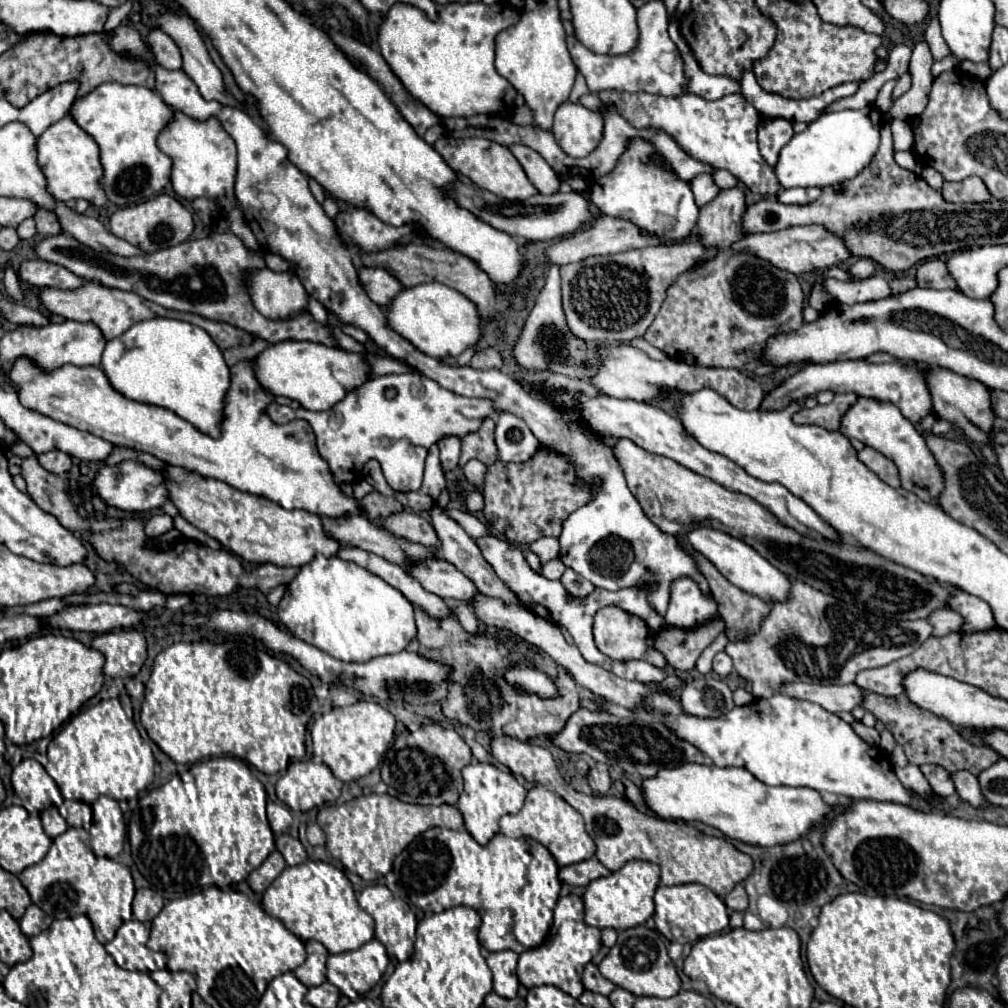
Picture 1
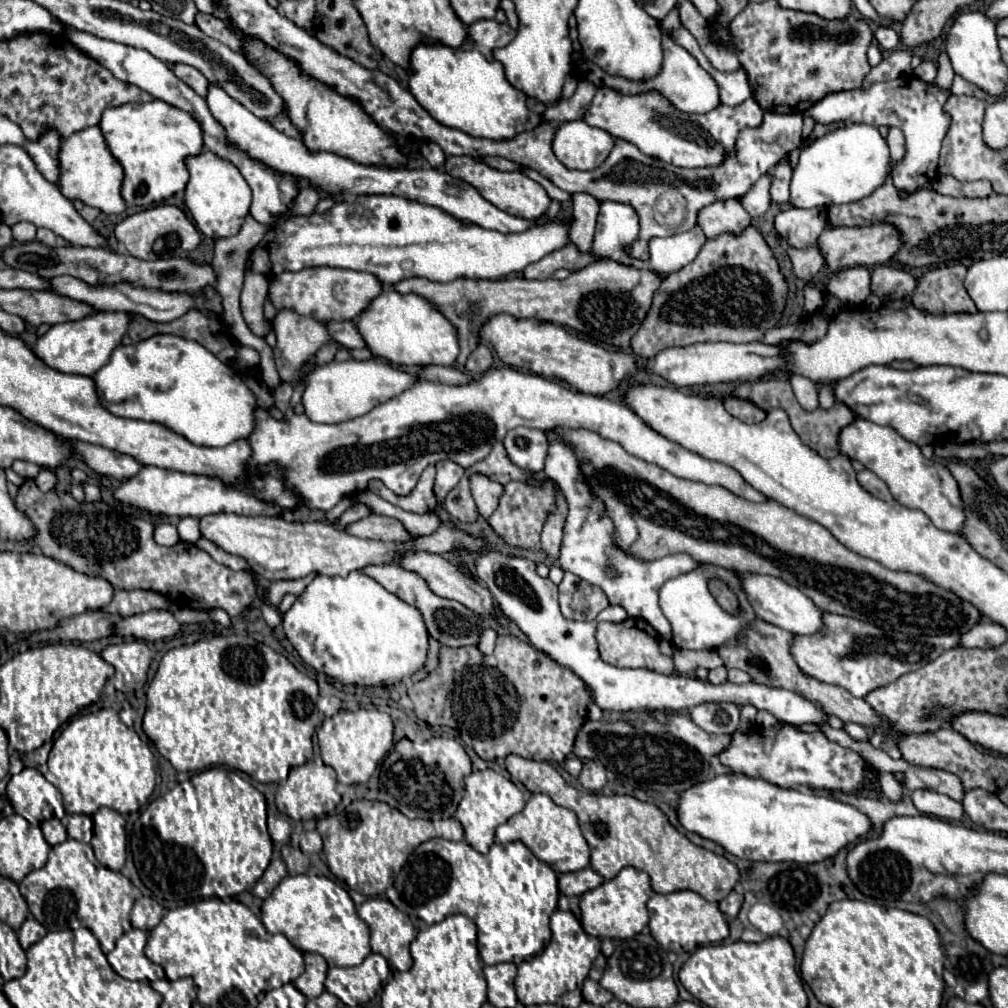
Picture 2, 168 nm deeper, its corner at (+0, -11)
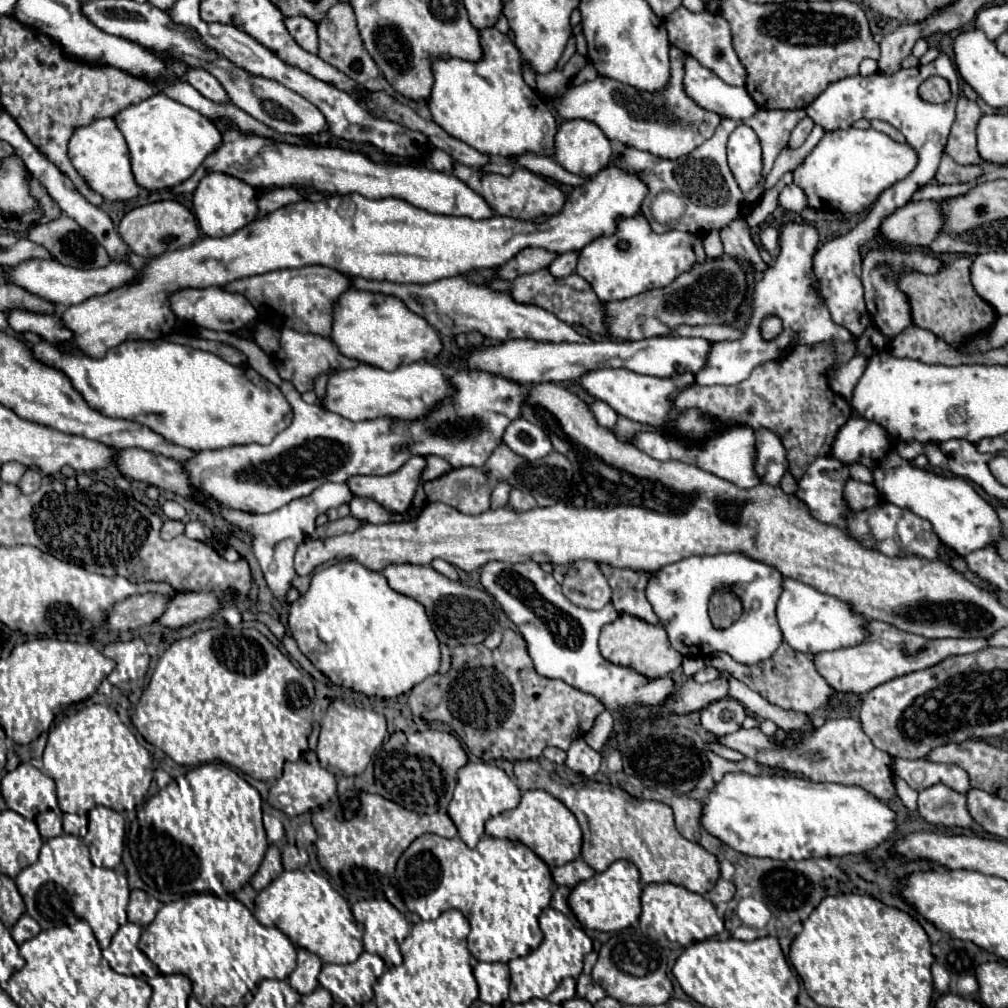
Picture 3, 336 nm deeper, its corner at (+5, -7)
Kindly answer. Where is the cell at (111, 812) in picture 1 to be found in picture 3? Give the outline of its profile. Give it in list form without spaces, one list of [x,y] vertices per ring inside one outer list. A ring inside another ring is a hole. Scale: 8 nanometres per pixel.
[[[95,806],[89,812],[89,834],[85,844],[91,852],[91,862],[103,868],[115,868],[121,862],[125,838],[125,820],[119,812]]]

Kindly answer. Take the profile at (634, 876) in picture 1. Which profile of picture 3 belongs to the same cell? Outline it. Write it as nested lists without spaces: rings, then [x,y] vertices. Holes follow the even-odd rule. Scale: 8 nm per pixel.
[[[629,860],[613,862],[605,872],[595,874],[593,878],[577,884],[569,896],[569,906],[583,928],[601,930],[601,932],[617,932],[633,926],[641,914],[641,890],[643,884],[639,880],[639,870]]]

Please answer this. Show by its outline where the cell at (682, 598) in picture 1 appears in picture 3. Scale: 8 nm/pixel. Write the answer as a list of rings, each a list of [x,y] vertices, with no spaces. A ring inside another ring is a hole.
[[[741,554],[691,556],[663,566],[647,584],[647,600],[659,616],[671,646],[683,656],[701,656],[709,652],[727,652],[741,664],[755,664],[769,658],[783,640],[775,618],[775,604],[781,594],[781,574],[757,560]],[[729,586],[739,598],[747,598],[741,618],[729,628],[715,628],[707,614],[707,602],[713,590]]]

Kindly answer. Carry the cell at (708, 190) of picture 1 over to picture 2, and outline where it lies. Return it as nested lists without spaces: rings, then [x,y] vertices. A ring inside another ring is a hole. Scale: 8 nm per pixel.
[[[716,200],[700,210],[698,224],[706,238],[712,240],[720,234],[742,234],[752,224],[752,218],[738,200]]]

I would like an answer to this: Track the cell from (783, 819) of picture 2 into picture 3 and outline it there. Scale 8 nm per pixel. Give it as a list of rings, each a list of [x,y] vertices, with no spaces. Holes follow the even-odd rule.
[[[725,774],[701,810],[701,828],[733,850],[773,860],[861,854],[895,832],[895,814],[863,788],[819,784],[799,776]]]

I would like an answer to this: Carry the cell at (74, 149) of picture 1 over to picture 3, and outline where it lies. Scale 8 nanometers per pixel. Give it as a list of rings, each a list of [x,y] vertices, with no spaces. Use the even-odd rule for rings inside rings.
[[[101,118],[77,128],[69,140],[69,158],[81,178],[89,184],[89,188],[101,194],[105,200],[125,202],[137,198],[139,188],[129,168],[129,152],[125,148],[125,138],[121,136],[113,118]]]

